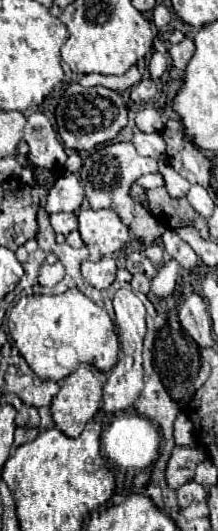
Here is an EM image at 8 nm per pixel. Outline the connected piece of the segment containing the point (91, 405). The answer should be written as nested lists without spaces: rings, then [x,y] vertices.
[[[80,364],[76,372],[66,376],[60,392],[52,398],[52,406],[50,406],[56,428],[62,430],[66,436],[76,438],[84,430],[86,422],[98,412],[100,402],[102,402],[102,388],[104,388],[106,380],[108,380],[108,374],[100,372],[92,364]]]

